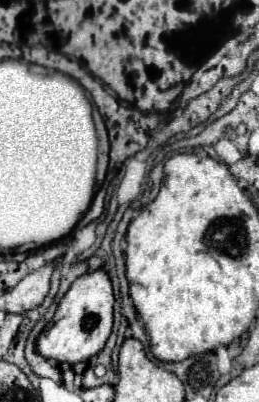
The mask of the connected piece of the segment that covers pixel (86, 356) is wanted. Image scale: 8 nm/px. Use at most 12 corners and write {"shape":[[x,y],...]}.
{"shape":[[105,271],[77,277],[37,337],[41,357],[75,365],[111,335]]}

